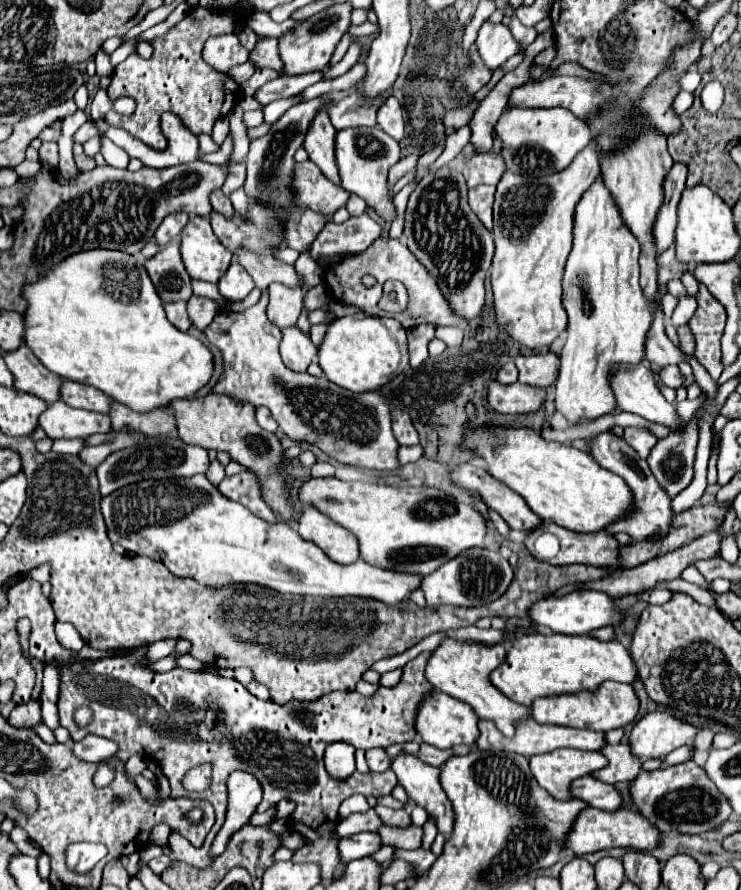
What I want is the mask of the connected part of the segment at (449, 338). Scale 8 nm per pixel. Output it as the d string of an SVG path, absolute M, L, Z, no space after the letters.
M437 328L437 336L447 344L447 346L457 346L463 340L463 330L461 328Z

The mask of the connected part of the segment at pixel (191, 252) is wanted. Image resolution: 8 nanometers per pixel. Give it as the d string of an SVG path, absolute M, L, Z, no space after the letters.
M205 218L189 220L181 230L181 256L189 276L205 282L219 282L233 260Z

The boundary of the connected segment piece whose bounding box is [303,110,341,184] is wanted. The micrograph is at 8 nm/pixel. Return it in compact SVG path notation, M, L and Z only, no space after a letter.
M321 110L317 114L317 120L313 120L313 128L309 128L303 146L309 154L309 160L313 160L333 184L341 184L335 164L335 134L337 130L333 124L329 124L325 110Z

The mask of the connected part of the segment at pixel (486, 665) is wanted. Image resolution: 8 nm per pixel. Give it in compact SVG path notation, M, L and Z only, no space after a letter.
M445 640L441 646L433 652L427 664L427 680L441 692L445 692L451 698L457 698L465 704L469 704L475 714L481 720L493 720L497 730L501 730L505 736L515 734L515 724L531 718L531 708L515 704L509 700L499 688L493 686L489 674L497 670L505 662L505 648L501 644L493 648L483 648L475 642L457 642L457 640Z

